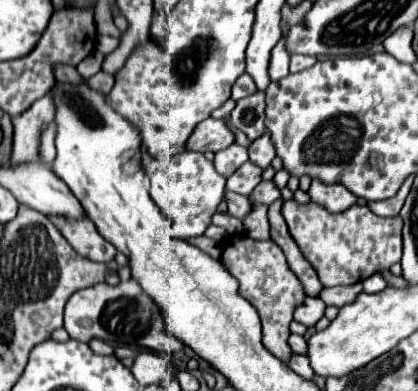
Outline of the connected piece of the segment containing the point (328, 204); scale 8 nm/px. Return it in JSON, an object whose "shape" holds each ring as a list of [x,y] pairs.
{"shape":[[[321,181],[311,183],[309,195],[313,203],[323,205],[329,213],[343,213],[357,201],[353,193],[349,193],[343,185],[325,185]]]}

